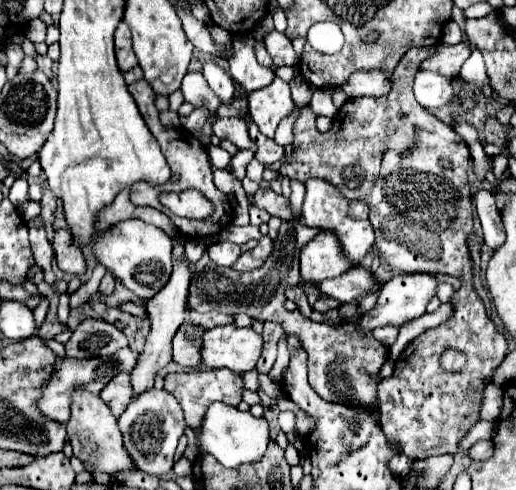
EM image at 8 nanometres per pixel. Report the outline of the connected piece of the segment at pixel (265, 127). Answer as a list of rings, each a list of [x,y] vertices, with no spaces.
[[[278,76],[266,88],[248,94],[248,112],[254,118],[256,126],[268,138],[274,136],[278,122],[290,114],[294,102],[290,98],[290,86]]]

